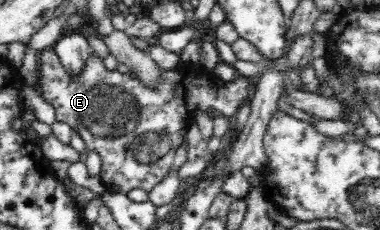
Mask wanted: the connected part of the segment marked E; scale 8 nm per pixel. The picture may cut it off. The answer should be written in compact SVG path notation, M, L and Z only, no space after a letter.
M52 45L41 50L40 55L38 55L38 61L40 61L40 65L37 65L38 73L40 73L40 74L38 77L37 85L35 87L36 87L36 89L38 89L38 91L40 91L40 97L42 97L42 99L44 99L44 101L48 102L48 104L50 104L50 106L52 106L52 108L54 108L57 122L65 123L66 125L69 125L73 129L73 131L76 131L76 133L78 133L78 135L80 135L80 137L82 137L82 139L84 140L87 152L95 151L96 153L98 153L98 155L100 155L101 170L100 170L98 177L100 178L100 181L102 182L104 191L108 191L110 193L121 193L121 194L126 193L127 194L131 189L134 189L134 188L142 188L142 189L145 189L146 191L151 190L156 185L156 183L158 183L162 178L164 178L166 175L168 175L168 171L171 169L172 166L174 166L174 164L173 164L174 157L176 157L176 153L178 153L178 149L182 149L182 147L184 147L184 149L186 149L186 151L188 151L188 147L190 147L190 145L188 145L188 139L186 139L186 133L188 133L188 128L190 127L190 125L192 123L197 123L197 121L202 116L204 116L204 118L210 118L210 120L212 120L212 124L213 124L214 113L218 113L218 115L222 115L222 117L226 117L226 119L228 119L229 121L231 121L231 123L233 123L233 121L237 115L238 108L241 107L243 104L245 104L248 101L248 99L250 99L252 97L252 94L254 93L254 88L255 88L255 81L251 78L247 78L246 76L237 75L236 78L234 80L231 80L230 82L221 81L218 78L216 78L216 76L214 76L210 72L210 69L208 69L201 62L198 64L194 64L194 63L186 63L186 61L181 60L180 63L178 63L178 65L176 65L176 67L174 67L174 69L163 69L163 68L160 68L156 64L156 68L158 68L158 77L156 77L156 81L154 81L154 83L152 83L152 85L149 85L149 83L144 83L138 77L131 77L129 74L122 74L120 72L118 72L116 70L116 68L108 69L107 65L104 63L102 54L98 54L98 53L97 53L97 55L92 55L92 56L88 57L88 59L86 59L86 61L84 61L84 65L82 65L82 67L80 67L80 69L78 69L78 73L74 73L73 71L68 71L64 67L64 64L61 62L59 55L56 53L56 50L55 50L54 46L52 46Z

